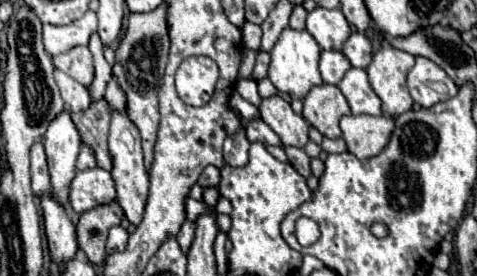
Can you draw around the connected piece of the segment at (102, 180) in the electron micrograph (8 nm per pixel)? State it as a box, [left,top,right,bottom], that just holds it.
[70,169,116,213]

